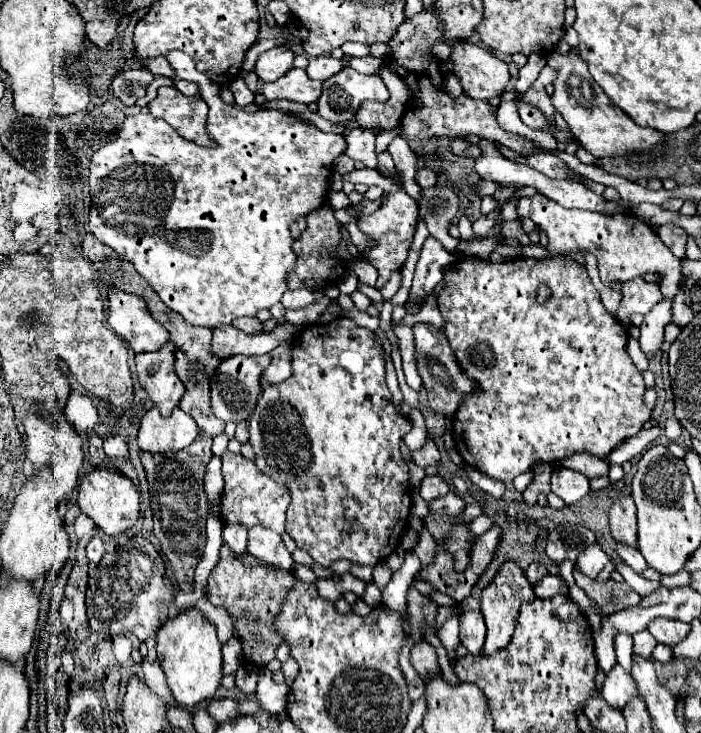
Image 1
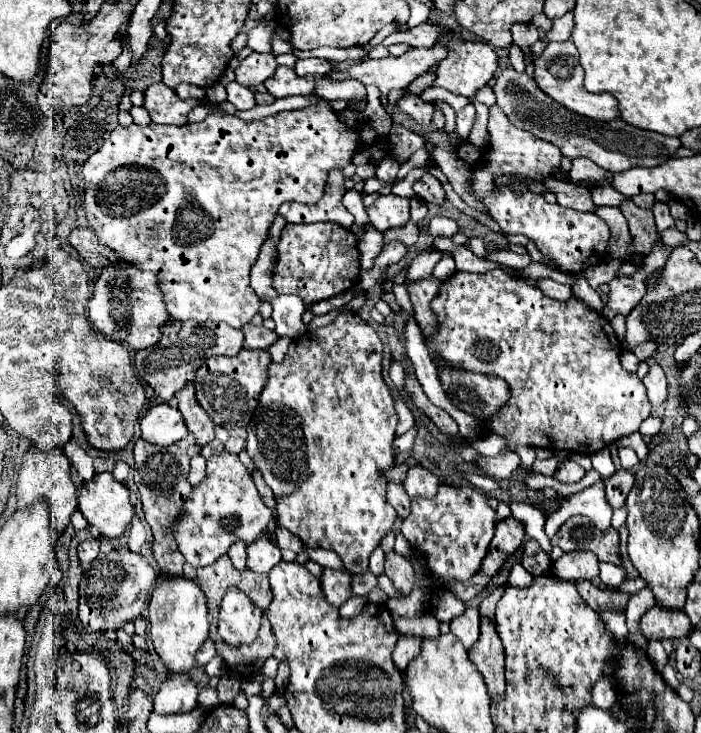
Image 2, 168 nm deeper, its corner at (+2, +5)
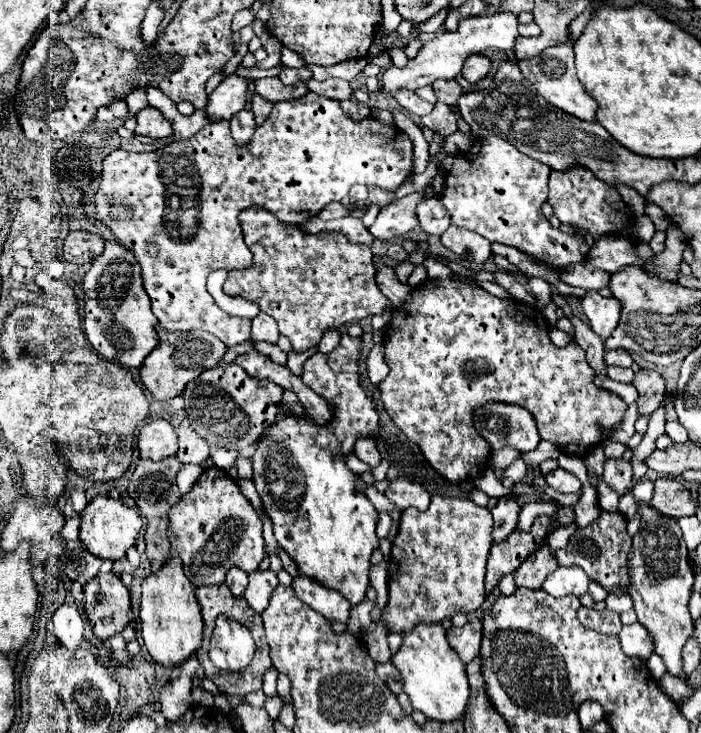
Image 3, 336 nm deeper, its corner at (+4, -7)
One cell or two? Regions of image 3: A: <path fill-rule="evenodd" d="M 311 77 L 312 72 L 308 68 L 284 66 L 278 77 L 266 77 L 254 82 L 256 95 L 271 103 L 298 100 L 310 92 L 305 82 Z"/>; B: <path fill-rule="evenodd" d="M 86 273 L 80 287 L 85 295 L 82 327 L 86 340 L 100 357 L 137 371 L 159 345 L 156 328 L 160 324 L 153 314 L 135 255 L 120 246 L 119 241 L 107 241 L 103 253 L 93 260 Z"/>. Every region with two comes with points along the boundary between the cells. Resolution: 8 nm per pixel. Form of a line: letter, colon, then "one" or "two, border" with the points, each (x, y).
A: two, border (278, 76), (286, 84), (299, 81), (304, 82)
B: one

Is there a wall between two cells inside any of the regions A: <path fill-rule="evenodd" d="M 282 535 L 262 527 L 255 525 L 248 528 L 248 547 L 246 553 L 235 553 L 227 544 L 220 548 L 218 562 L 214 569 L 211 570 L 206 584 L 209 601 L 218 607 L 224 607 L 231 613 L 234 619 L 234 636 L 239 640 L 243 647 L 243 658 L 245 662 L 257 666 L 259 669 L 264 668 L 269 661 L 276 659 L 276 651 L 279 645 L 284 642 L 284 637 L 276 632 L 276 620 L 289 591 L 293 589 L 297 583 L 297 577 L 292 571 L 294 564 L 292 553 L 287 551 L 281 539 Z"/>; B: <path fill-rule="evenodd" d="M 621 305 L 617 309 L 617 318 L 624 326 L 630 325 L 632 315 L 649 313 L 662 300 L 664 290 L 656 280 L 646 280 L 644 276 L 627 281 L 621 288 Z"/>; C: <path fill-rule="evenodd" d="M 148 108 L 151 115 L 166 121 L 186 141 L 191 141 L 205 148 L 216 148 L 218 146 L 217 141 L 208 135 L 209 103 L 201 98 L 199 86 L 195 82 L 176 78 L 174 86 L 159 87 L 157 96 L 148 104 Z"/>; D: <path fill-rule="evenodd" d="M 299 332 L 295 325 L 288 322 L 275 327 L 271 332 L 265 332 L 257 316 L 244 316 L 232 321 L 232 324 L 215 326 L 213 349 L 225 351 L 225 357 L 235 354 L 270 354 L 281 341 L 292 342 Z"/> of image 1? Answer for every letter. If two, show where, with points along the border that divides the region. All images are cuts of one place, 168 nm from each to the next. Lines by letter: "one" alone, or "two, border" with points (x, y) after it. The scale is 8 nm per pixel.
A: two, border (246, 552), (273, 566), (291, 570)
B: one
C: two, border (174, 86), (184, 94), (199, 94)
D: two, border (232, 323), (246, 333), (257, 333), (263, 330)

